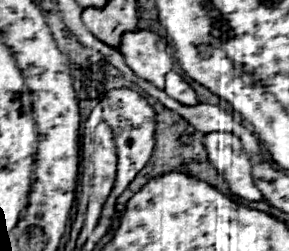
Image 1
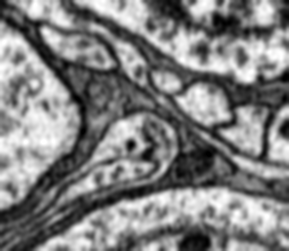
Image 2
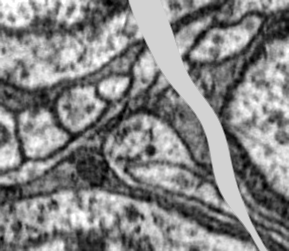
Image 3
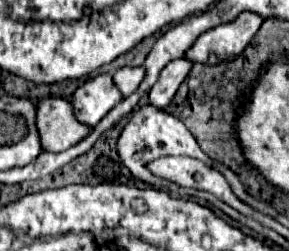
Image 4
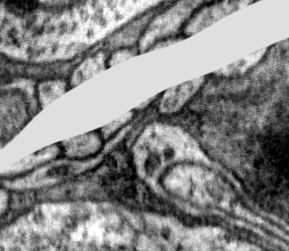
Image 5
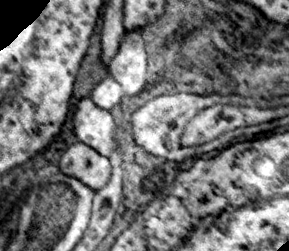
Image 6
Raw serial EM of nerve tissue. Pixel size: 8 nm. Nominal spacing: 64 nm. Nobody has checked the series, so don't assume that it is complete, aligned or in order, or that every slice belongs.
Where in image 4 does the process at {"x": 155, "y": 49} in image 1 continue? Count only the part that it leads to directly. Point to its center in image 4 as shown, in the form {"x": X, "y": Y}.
{"x": 93, "y": 101}

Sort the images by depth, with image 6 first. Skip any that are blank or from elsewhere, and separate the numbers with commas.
6, 5, 4, 3, 2, 1

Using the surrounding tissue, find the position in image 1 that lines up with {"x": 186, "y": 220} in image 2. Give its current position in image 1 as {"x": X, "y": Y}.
{"x": 42, "y": 108}

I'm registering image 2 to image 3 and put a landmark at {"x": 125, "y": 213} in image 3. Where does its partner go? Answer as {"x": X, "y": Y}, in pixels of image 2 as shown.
{"x": 155, "y": 209}

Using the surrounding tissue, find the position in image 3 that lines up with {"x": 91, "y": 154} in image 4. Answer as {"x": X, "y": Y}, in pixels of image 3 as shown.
{"x": 82, "y": 159}

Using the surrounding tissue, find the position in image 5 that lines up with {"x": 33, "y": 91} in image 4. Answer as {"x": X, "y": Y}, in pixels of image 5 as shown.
{"x": 24, "y": 75}

